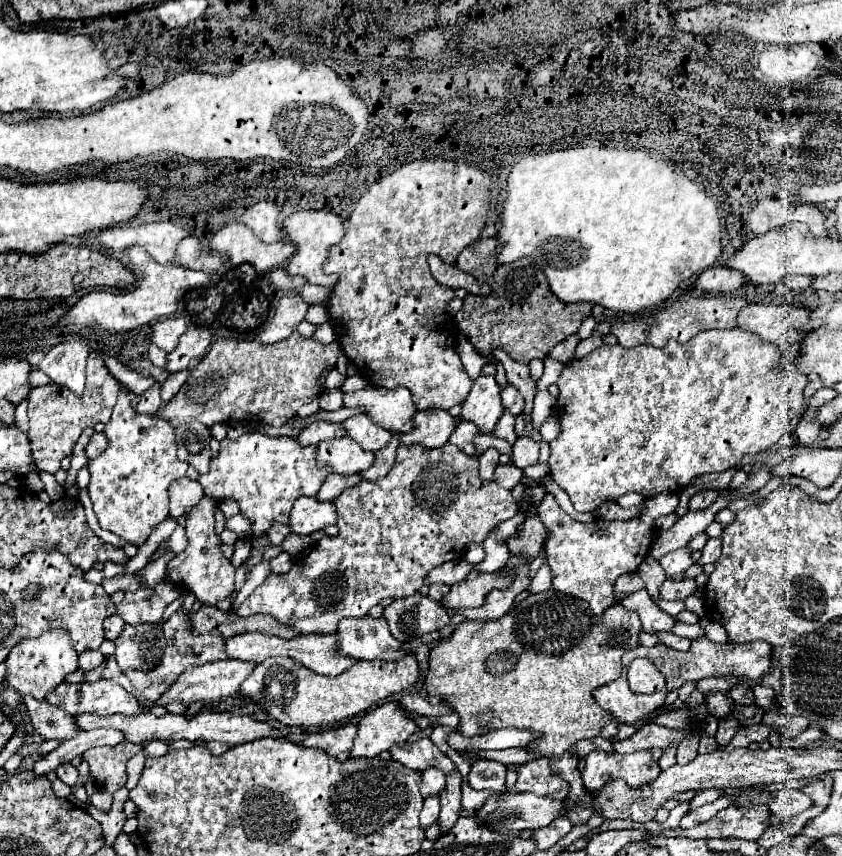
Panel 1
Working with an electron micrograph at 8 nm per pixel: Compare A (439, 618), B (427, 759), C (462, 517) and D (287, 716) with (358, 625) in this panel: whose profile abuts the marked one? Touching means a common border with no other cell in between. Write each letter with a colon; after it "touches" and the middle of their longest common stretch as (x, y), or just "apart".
A: touches (390, 632)
B: apart
C: touches (346, 618)
D: touches (383, 659)

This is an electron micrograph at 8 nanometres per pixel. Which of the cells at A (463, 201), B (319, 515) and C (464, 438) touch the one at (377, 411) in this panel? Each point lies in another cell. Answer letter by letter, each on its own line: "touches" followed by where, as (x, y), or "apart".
A: touches (397, 387)
B: apart
C: apart

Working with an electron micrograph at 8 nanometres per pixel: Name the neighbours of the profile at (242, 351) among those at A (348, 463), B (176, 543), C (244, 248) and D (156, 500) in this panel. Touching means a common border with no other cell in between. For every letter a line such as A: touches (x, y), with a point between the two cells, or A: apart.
A: apart
B: apart
C: apart
D: touches (166, 419)

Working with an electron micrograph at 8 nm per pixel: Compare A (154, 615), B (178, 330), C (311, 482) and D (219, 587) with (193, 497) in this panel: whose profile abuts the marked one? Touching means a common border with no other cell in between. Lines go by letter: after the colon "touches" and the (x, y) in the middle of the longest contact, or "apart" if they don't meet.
A: apart
B: apart
C: touches (201, 486)
D: touches (196, 504)

